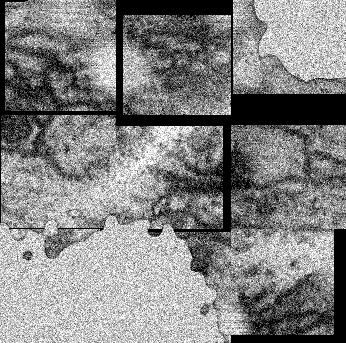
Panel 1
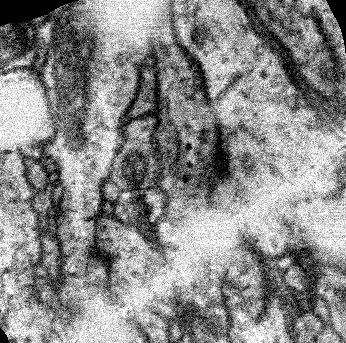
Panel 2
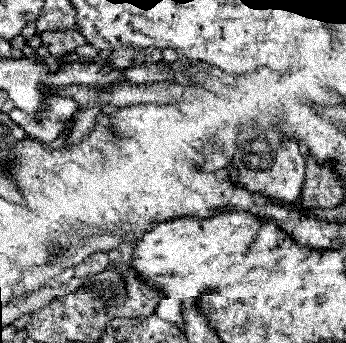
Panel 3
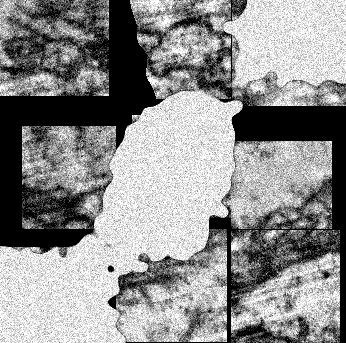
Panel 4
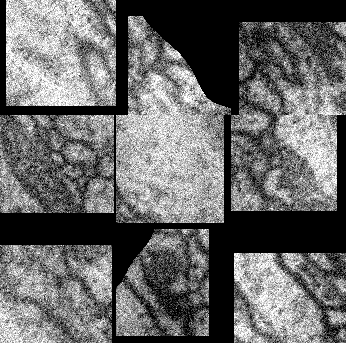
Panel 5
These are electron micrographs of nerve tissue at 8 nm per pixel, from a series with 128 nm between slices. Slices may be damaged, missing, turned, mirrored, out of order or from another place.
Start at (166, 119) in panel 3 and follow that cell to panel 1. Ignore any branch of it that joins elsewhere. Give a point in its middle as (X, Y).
(74, 139)

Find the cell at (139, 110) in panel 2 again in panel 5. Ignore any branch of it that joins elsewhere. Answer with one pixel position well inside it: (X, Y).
(259, 90)

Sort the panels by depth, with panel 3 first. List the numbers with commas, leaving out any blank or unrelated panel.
3, 2, 5, 1, 4

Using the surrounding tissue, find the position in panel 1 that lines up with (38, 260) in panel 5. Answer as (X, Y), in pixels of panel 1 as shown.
(211, 193)

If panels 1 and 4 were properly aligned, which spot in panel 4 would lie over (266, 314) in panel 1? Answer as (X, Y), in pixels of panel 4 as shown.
(300, 258)

